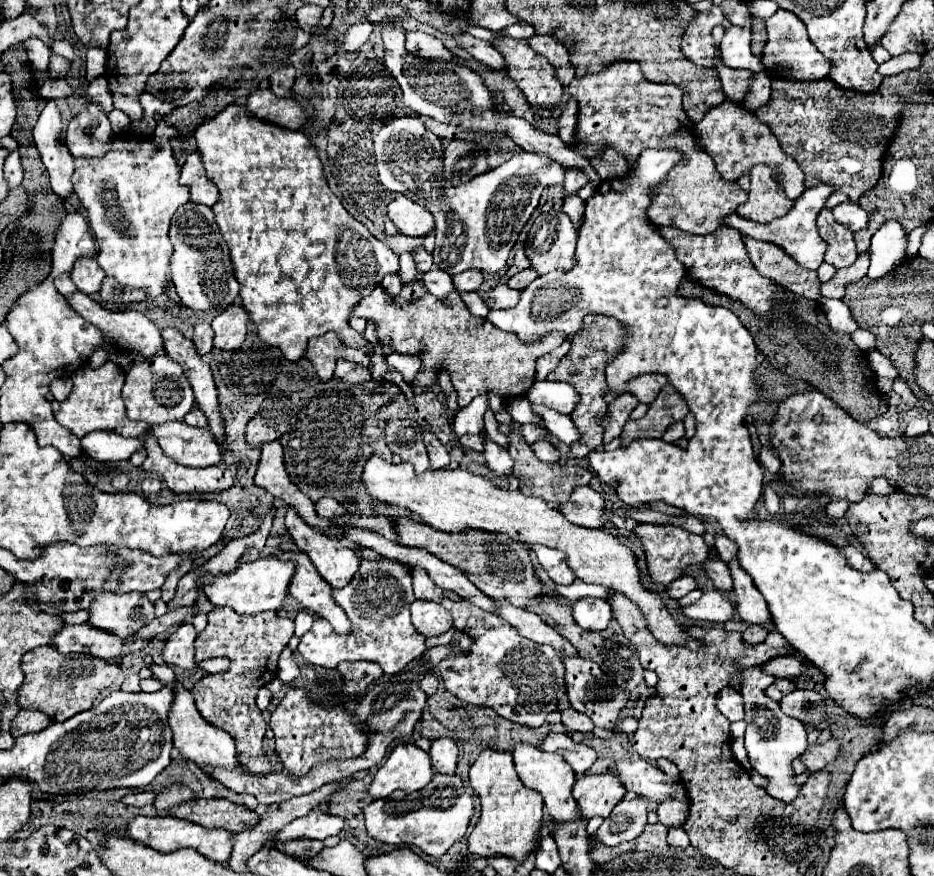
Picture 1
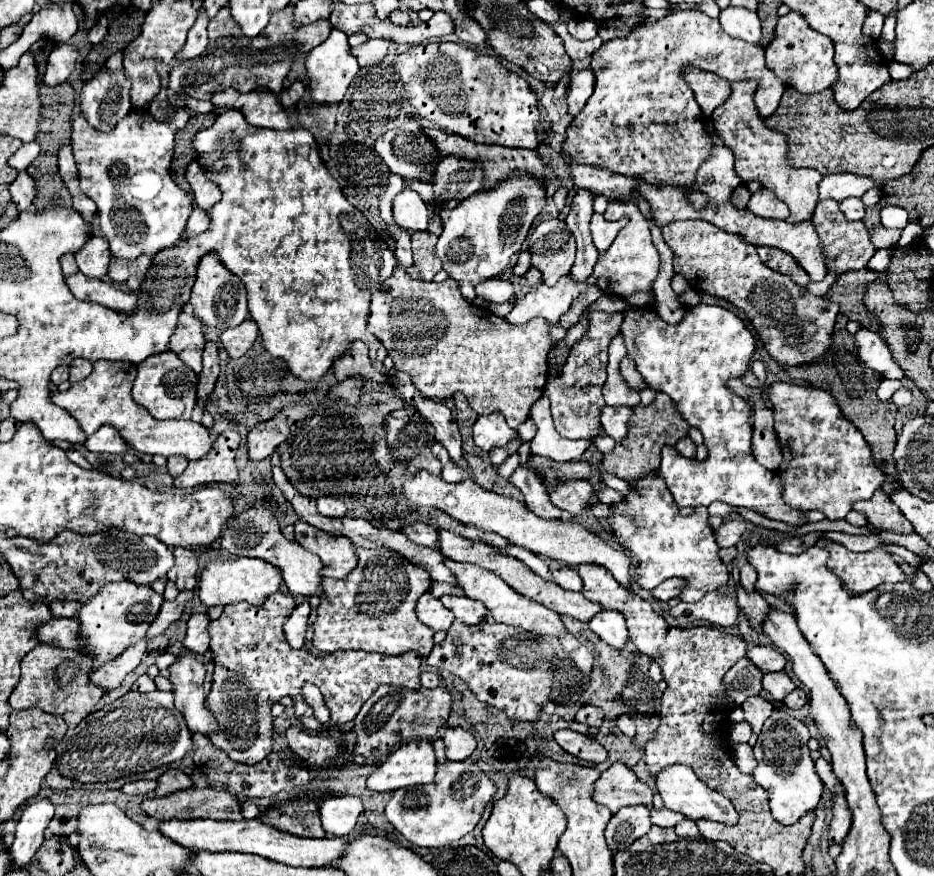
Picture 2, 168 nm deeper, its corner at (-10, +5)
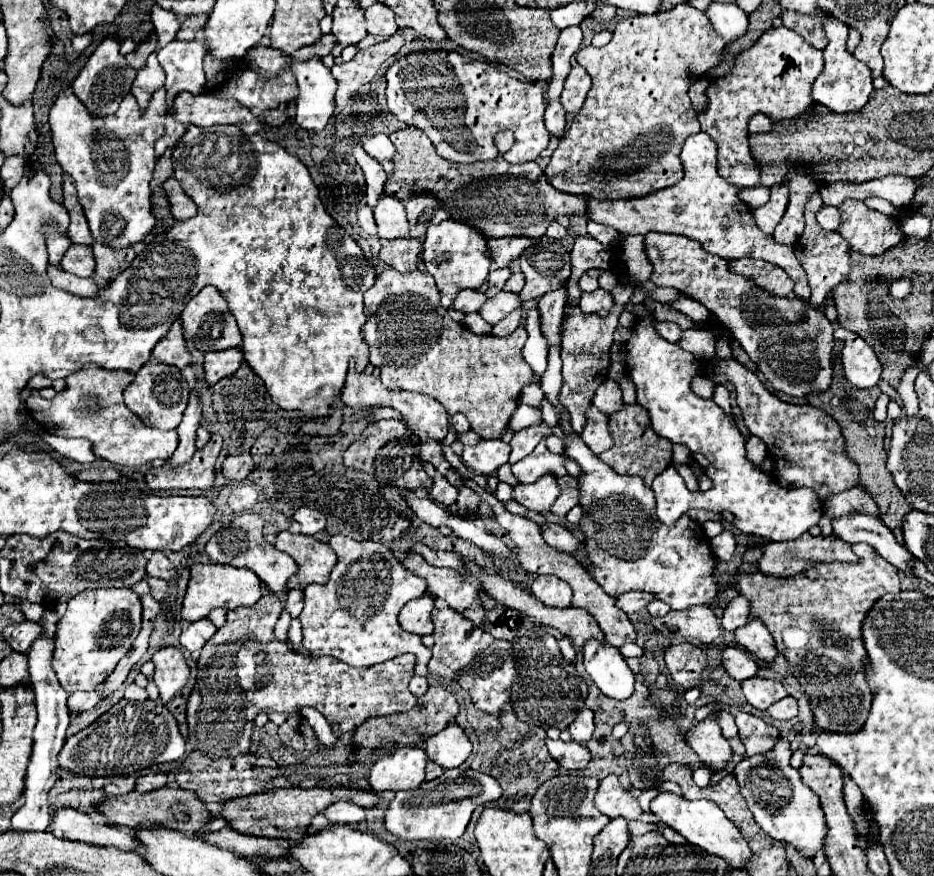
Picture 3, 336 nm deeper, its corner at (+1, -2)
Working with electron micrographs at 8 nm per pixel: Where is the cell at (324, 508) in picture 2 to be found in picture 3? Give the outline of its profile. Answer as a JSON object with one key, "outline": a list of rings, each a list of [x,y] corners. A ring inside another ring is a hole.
{"outline":[[[300,507],[294,513],[294,519],[300,523],[302,533],[306,533],[306,535],[316,535],[318,531],[322,531],[326,527],[325,515],[310,507]]]}

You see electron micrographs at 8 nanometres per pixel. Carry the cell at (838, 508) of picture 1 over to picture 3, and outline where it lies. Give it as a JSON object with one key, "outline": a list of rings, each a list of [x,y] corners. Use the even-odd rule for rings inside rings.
{"outline":[[[848,515],[832,521],[834,535],[846,543],[868,543],[872,545],[888,563],[910,579],[918,579],[914,573],[914,555],[904,543],[898,543],[894,533],[872,515]]]}

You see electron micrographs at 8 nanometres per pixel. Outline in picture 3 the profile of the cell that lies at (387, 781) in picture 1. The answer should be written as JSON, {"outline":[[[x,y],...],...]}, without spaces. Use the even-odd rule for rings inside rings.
{"outline":[[[402,747],[374,763],[368,783],[376,793],[418,789],[424,781],[426,753],[420,747]]]}

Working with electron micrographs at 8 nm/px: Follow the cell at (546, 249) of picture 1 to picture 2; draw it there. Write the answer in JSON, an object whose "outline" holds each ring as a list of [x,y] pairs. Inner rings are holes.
{"outline":[[[547,220],[541,222],[529,240],[529,254],[533,266],[543,274],[543,284],[553,286],[561,276],[567,276],[571,272],[573,260],[575,260],[575,240],[569,228],[565,228],[563,220]]]}

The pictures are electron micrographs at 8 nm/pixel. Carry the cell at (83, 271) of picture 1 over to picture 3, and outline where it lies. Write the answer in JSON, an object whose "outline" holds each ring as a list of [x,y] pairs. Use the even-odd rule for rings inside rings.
{"outline":[[[70,245],[62,257],[60,267],[76,277],[92,277],[94,273],[94,255],[90,245]]]}

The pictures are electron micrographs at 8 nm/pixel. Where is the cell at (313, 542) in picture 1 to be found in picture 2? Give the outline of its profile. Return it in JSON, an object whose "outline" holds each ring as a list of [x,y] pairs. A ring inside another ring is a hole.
{"outline":[[[303,520],[295,524],[295,542],[321,558],[321,576],[345,578],[357,564],[357,556],[349,538],[331,536],[327,532],[321,532],[319,528],[305,524]]]}

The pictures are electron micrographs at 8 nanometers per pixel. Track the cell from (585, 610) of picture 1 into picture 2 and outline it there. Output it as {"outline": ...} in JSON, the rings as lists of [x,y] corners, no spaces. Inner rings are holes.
{"outline":[[[601,610],[591,622],[589,628],[613,650],[623,650],[627,644],[627,626],[625,618],[617,610]]]}

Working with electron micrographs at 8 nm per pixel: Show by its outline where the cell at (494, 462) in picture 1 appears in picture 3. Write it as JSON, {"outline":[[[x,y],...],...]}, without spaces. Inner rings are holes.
{"outline":[[[544,523],[544,525],[540,525],[540,529],[542,529],[544,541],[546,541],[548,545],[560,549],[560,551],[574,553],[574,549],[576,549],[578,543],[580,543],[566,527],[562,527],[562,525],[558,525],[558,523]]]}

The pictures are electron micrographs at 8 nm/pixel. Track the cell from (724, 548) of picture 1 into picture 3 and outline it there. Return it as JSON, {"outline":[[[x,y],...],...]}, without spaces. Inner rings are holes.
{"outline":[[[738,595],[734,597],[726,609],[724,609],[724,615],[722,615],[722,627],[726,631],[734,631],[738,627],[742,627],[746,621],[748,621],[748,613],[750,613],[750,603],[744,595]]]}

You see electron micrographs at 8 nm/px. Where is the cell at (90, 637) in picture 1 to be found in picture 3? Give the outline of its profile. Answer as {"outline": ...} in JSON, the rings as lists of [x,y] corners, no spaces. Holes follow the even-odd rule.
{"outline":[[[22,621],[22,623],[12,623],[4,631],[4,639],[10,643],[10,647],[18,653],[28,653],[32,643],[42,637],[42,625],[34,621]]]}

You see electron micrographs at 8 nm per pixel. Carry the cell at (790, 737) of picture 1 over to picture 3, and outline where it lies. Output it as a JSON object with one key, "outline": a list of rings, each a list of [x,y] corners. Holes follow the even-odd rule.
{"outline":[[[778,737],[778,741],[768,753],[748,757],[734,767],[734,777],[740,783],[740,791],[764,833],[794,845],[804,857],[814,859],[818,853],[822,853],[822,839],[826,835],[818,795],[802,783],[798,769],[792,769],[792,751],[786,737]]]}

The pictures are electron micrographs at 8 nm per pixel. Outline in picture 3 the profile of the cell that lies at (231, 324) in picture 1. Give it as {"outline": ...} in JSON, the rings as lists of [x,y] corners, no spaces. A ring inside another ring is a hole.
{"outline":[[[230,347],[224,351],[210,351],[204,355],[204,369],[208,385],[214,385],[222,377],[232,375],[242,363],[242,351],[238,347]]]}

